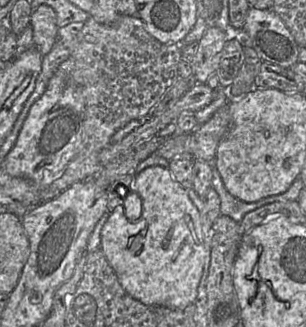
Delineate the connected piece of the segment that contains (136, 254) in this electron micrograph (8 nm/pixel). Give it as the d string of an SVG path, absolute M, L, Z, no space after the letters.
M150 166L139 172L132 184L131 192L137 193L142 200L142 214L140 219L129 221L124 213L123 205L118 205L110 214L107 222L101 230L101 247L105 258L114 270L119 283L123 289L134 299L140 301L147 306L159 306L173 309L184 309L190 304L194 304L197 297L198 285L201 280L205 261L205 242L203 237L203 225L200 214L188 196L188 192L183 188L172 176L168 168L161 166Z

